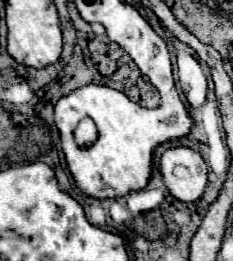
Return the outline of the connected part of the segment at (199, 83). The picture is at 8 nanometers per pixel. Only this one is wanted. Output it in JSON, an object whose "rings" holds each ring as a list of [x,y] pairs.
{"rings":[[[189,53],[177,55],[177,67],[179,67],[179,83],[187,97],[187,101],[193,107],[199,107],[205,103],[207,97],[207,77],[199,65],[199,61]]]}

